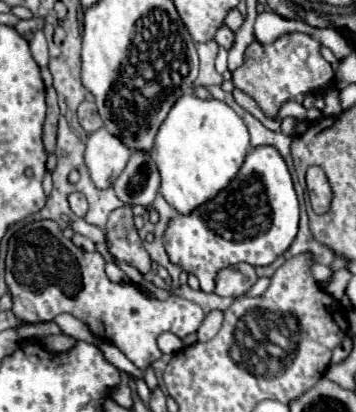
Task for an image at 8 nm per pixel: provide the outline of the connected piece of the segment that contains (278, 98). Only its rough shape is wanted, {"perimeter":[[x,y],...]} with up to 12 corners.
{"perimeter":[[289,33],[253,41],[235,89],[275,119],[283,103],[335,81],[321,43]]}

